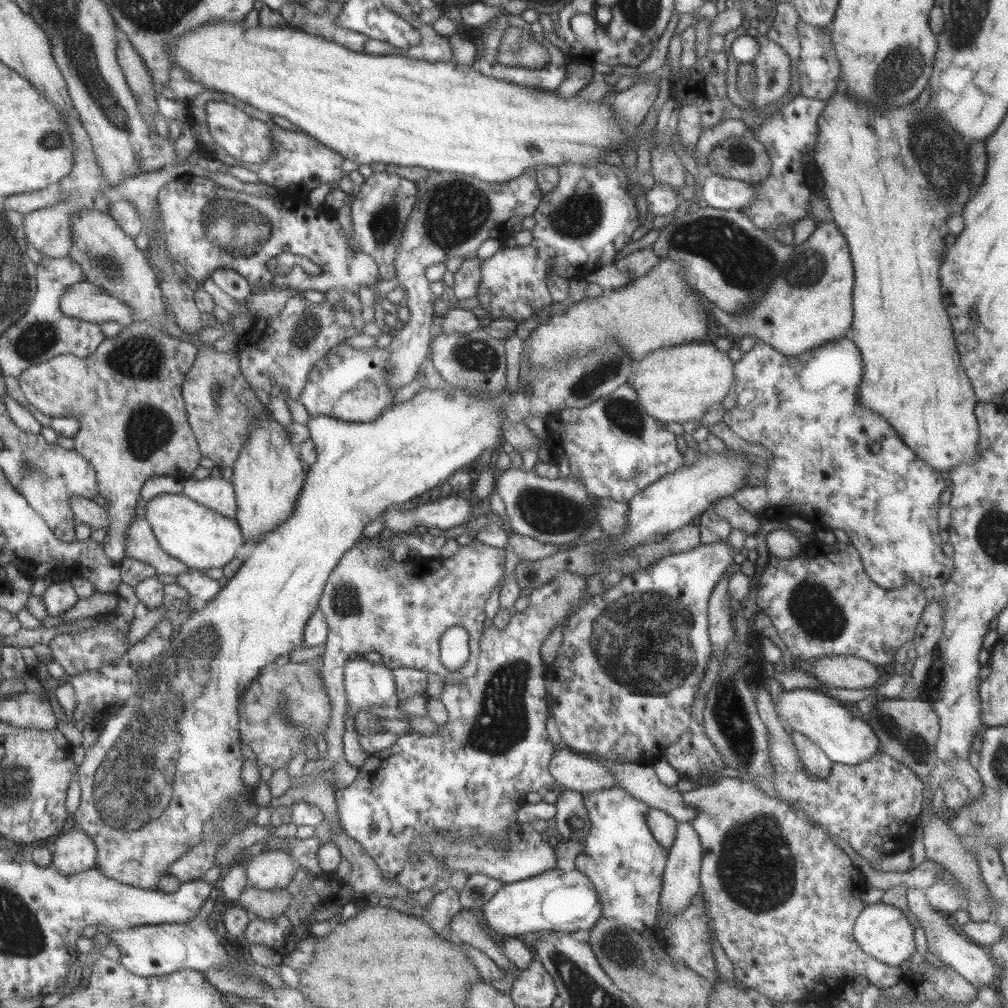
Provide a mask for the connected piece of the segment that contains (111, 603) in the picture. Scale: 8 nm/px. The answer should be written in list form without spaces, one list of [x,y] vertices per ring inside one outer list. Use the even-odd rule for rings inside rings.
[[[97,590],[89,600],[81,598],[77,600],[61,617],[64,623],[75,624],[83,618],[100,618],[101,616],[113,614],[119,605],[119,595]]]

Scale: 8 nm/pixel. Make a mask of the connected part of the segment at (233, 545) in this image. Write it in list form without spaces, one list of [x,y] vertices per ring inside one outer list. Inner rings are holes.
[[[165,494],[147,501],[145,520],[167,555],[183,562],[190,570],[203,573],[207,568],[223,568],[244,544],[239,525],[234,519],[213,512],[184,495]]]

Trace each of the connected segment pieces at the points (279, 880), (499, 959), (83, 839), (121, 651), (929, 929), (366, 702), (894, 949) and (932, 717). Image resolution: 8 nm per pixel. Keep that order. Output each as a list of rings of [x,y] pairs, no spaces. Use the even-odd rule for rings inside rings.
[[[267,850],[245,863],[246,886],[259,890],[283,889],[289,884],[298,864],[280,850]]]
[[[461,909],[452,916],[448,928],[451,930],[457,942],[464,942],[473,948],[483,952],[499,968],[506,972],[519,975],[519,968],[515,968],[503,954],[499,943],[489,937],[487,928],[479,926],[479,920],[468,909]]]
[[[70,825],[54,842],[52,866],[61,874],[77,874],[97,866],[99,851],[84,830]]]
[[[98,624],[79,634],[59,633],[49,645],[54,652],[54,662],[60,664],[65,673],[71,676],[116,664],[132,647],[128,634],[117,630],[113,624]]]
[[[913,888],[907,890],[906,901],[908,911],[918,919],[919,927],[924,932],[928,955],[933,962],[938,961],[938,963],[947,965],[947,967],[957,972],[959,976],[963,976],[963,979],[977,990],[983,986],[989,986],[993,978],[999,976],[999,967],[995,963],[995,958],[991,957],[989,950],[985,952],[982,945],[972,943],[967,938],[963,938],[963,936],[947,925],[945,917],[931,908],[924,889]]]
[[[366,659],[349,660],[344,664],[343,676],[349,715],[353,716],[354,712],[359,711],[370,712],[381,719],[403,719],[406,715],[398,708],[394,674],[382,663],[372,663]]]
[[[879,901],[864,905],[855,919],[852,933],[864,954],[887,966],[899,967],[903,960],[907,960],[907,957],[913,956],[915,952],[914,929],[903,911]]]
[[[879,697],[874,700],[871,710],[867,712],[865,722],[875,734],[878,751],[907,767],[924,785],[928,784],[928,778],[937,763],[935,743],[939,723],[933,707],[927,703],[926,698]]]

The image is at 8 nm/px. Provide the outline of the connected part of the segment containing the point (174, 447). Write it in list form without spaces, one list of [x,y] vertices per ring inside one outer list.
[[[135,321],[123,327],[116,337],[106,337],[90,357],[59,355],[29,367],[20,378],[21,386],[34,407],[54,417],[77,417],[81,426],[74,438],[75,448],[94,464],[100,495],[109,500],[111,529],[104,541],[105,553],[120,564],[127,558],[127,530],[137,518],[135,507],[141,486],[149,476],[171,476],[184,480],[193,476],[202,457],[196,437],[188,424],[181,398],[181,385],[196,358],[196,348],[189,340],[171,336],[153,325]]]

